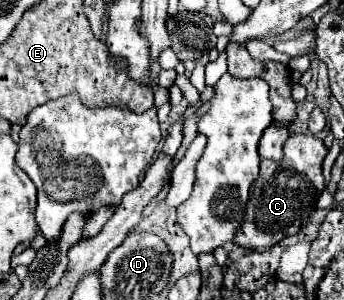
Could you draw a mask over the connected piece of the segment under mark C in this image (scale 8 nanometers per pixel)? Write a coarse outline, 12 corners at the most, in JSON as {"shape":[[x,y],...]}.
{"shape":[[290,135],[260,163],[234,243],[266,251],[300,231],[324,189],[328,153]]}

